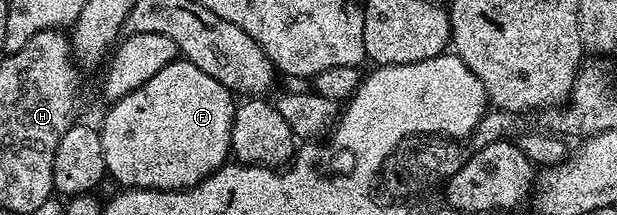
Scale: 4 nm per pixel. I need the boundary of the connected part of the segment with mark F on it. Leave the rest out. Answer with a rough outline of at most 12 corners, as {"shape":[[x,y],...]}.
{"shape":[[177,58],[99,125],[107,175],[179,192],[223,168],[233,93]]}

